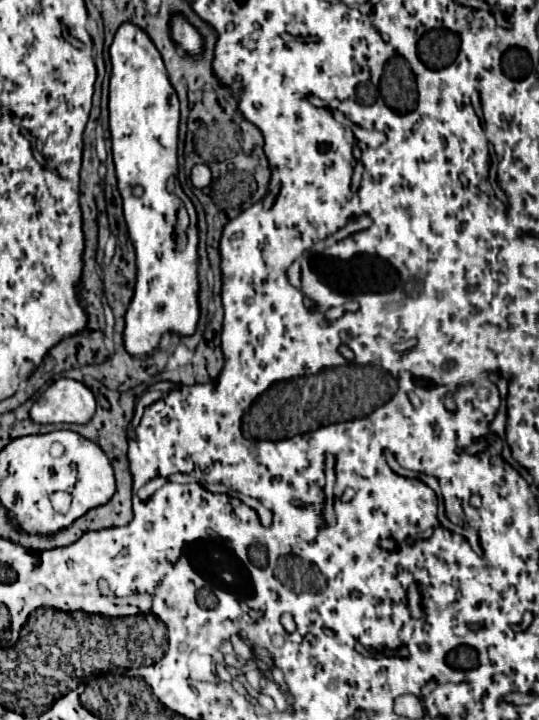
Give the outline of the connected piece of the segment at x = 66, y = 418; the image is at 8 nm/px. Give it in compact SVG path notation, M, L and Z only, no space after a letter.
M74 379L54 381L32 405L30 417L36 423L88 423L96 413L92 391Z

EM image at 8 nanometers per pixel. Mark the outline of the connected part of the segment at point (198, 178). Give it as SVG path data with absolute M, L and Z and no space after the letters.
M194 165L192 167L192 175L190 175L190 181L194 187L208 187L210 185L210 169L207 165Z

